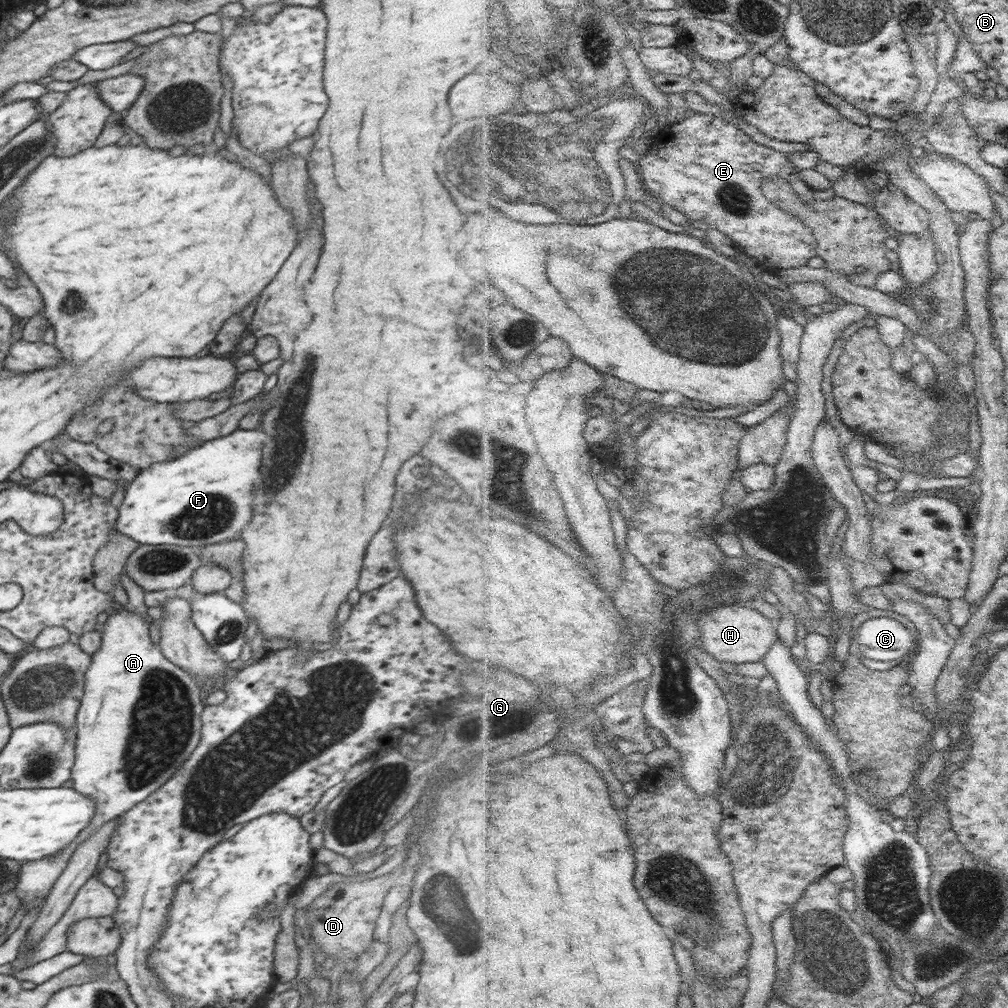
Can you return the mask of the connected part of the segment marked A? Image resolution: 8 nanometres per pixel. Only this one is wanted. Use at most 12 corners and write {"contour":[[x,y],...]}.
{"contour":[[127,610],[101,619],[72,788],[95,816],[21,865],[40,904],[81,842],[169,781],[202,738],[201,688]]}

